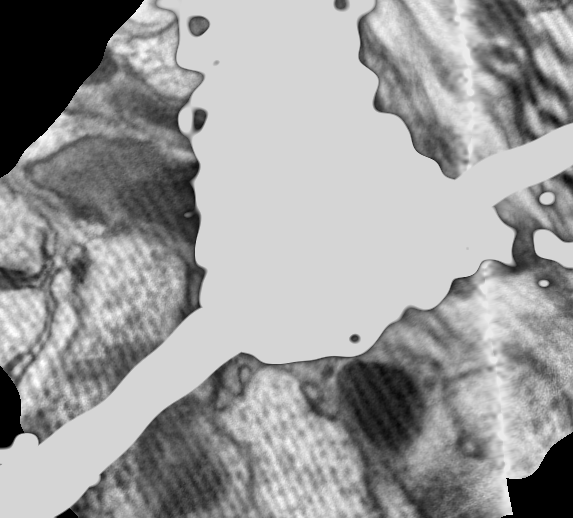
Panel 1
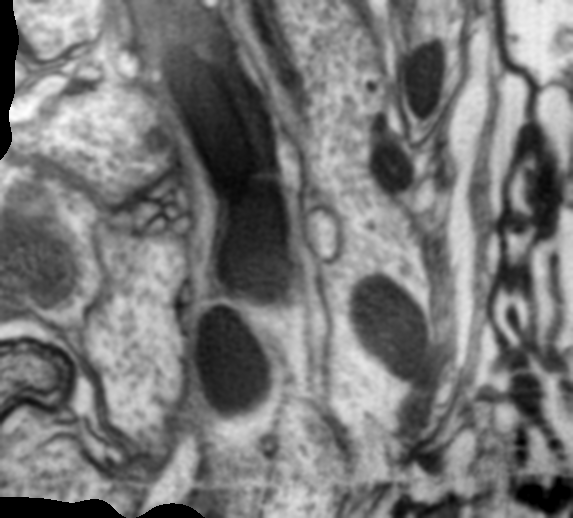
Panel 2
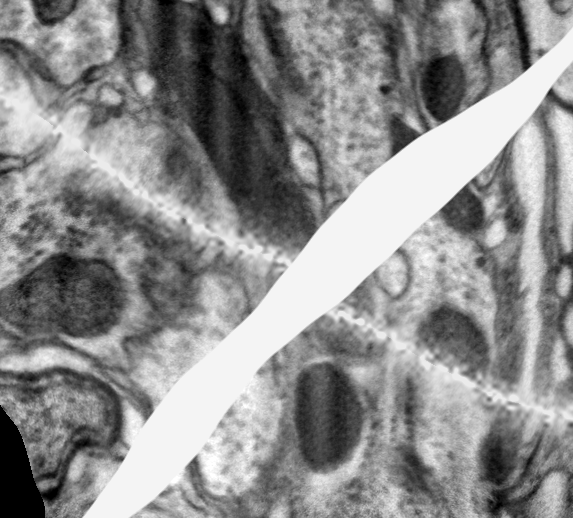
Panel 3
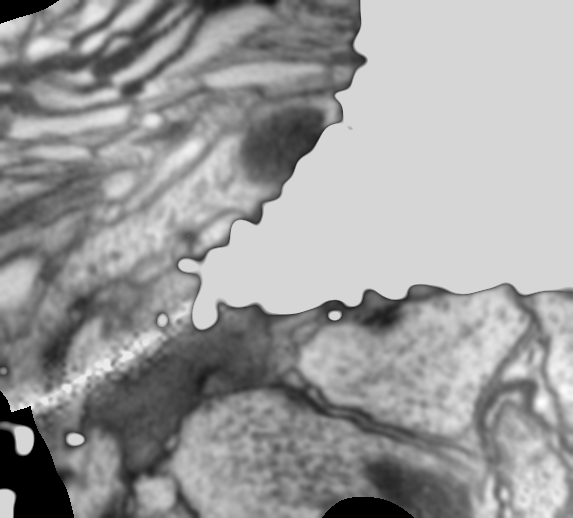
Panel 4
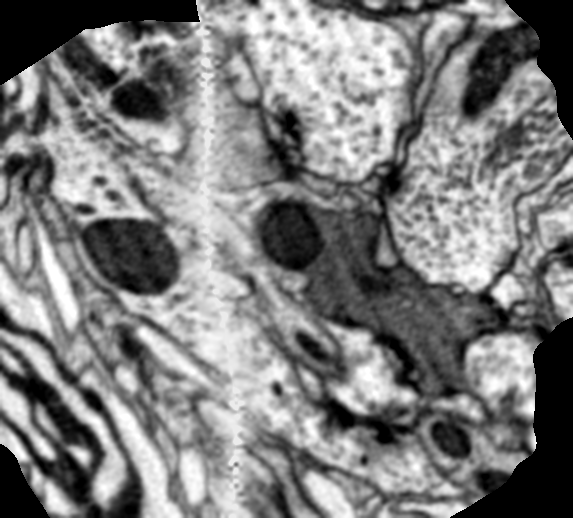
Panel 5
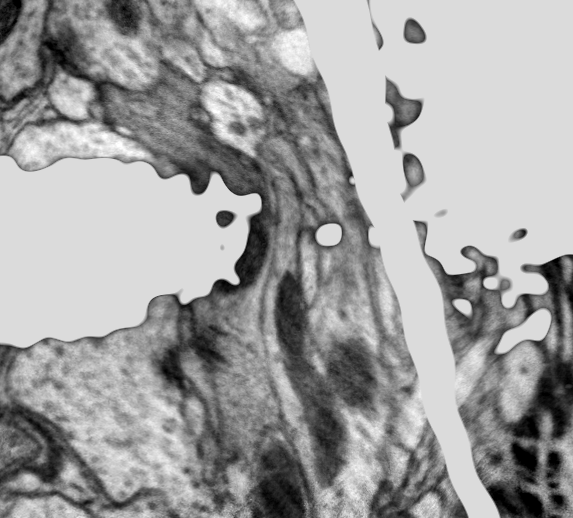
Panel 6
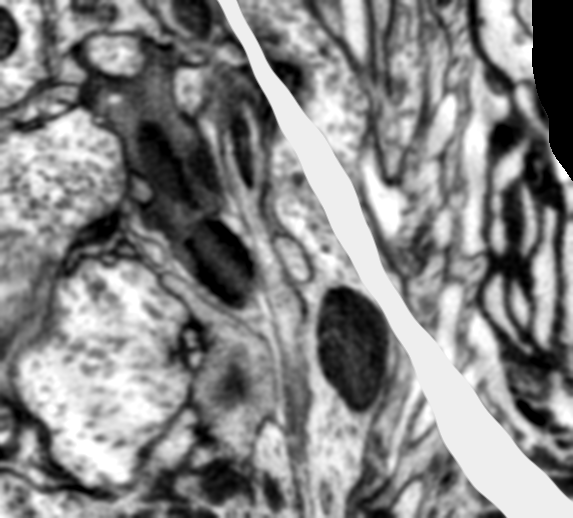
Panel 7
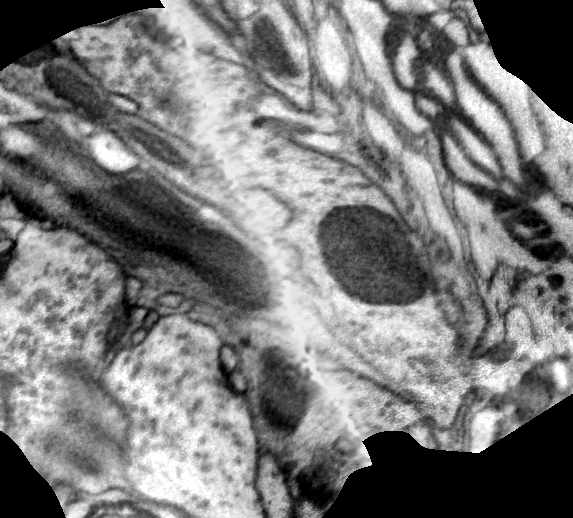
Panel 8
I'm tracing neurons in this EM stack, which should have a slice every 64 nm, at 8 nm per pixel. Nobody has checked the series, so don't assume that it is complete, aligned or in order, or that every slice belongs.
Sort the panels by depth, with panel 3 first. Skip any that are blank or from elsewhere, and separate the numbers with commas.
3, 2, 1, 8, 7, 5, 4, 6

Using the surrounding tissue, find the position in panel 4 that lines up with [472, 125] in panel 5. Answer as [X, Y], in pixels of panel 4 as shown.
[371, 479]

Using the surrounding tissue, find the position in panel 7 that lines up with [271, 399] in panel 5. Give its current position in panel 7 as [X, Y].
[340, 126]

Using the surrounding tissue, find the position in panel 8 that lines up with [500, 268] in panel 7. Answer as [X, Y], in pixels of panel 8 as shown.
[444, 128]

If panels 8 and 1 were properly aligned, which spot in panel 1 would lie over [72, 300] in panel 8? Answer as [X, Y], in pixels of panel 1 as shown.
[145, 292]

